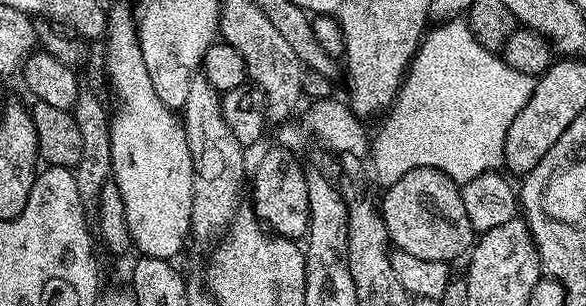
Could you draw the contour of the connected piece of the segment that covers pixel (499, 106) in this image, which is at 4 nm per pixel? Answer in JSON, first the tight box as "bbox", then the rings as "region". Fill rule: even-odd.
{"bbox":[372,18,535,189],"region":[[[465,18],[447,19],[439,22],[435,27],[438,28],[434,32],[431,30],[423,38],[422,44],[418,47],[418,52],[411,59],[409,72],[402,81],[402,88],[398,90],[398,95],[394,98],[394,104],[390,106],[389,111],[385,112],[378,136],[375,139],[373,136],[372,139],[372,171],[375,171],[382,178],[382,187],[386,189],[400,181],[412,169],[420,169],[421,166],[431,166],[432,169],[442,170],[448,177],[454,179],[454,182],[458,185],[472,181],[474,177],[480,177],[485,171],[501,168],[503,166],[502,154],[504,153],[504,141],[508,133],[508,125],[512,125],[512,121],[516,121],[516,113],[520,113],[520,109],[524,109],[524,105],[528,105],[528,101],[534,92],[535,76],[517,72],[516,69],[510,68],[502,57],[489,51],[484,45],[480,45],[480,41],[476,41],[469,22]]]}

